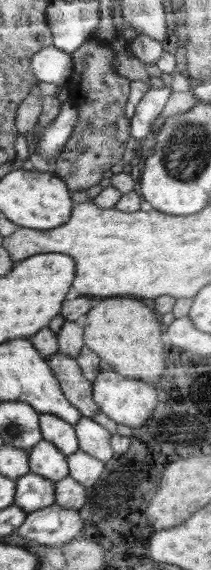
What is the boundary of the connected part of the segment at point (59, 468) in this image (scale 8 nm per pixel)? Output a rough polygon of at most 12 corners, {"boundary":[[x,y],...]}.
{"boundary":[[42,440],[29,450],[30,472],[61,481],[69,457]]}

